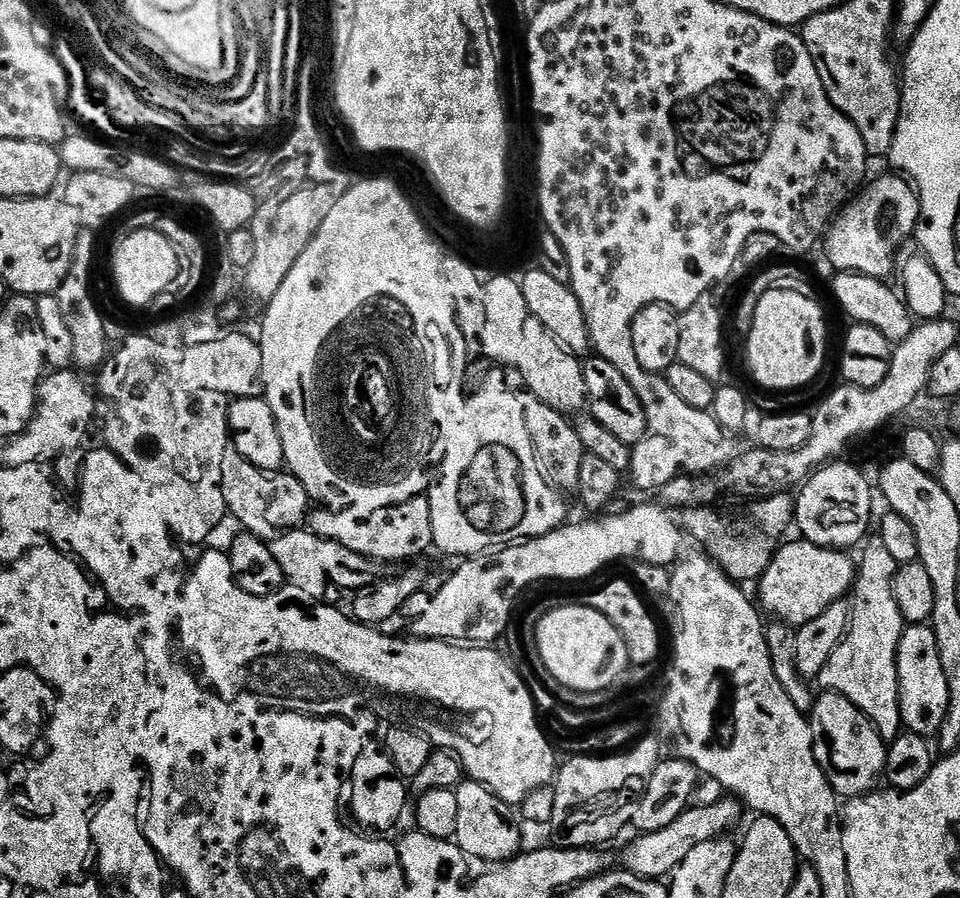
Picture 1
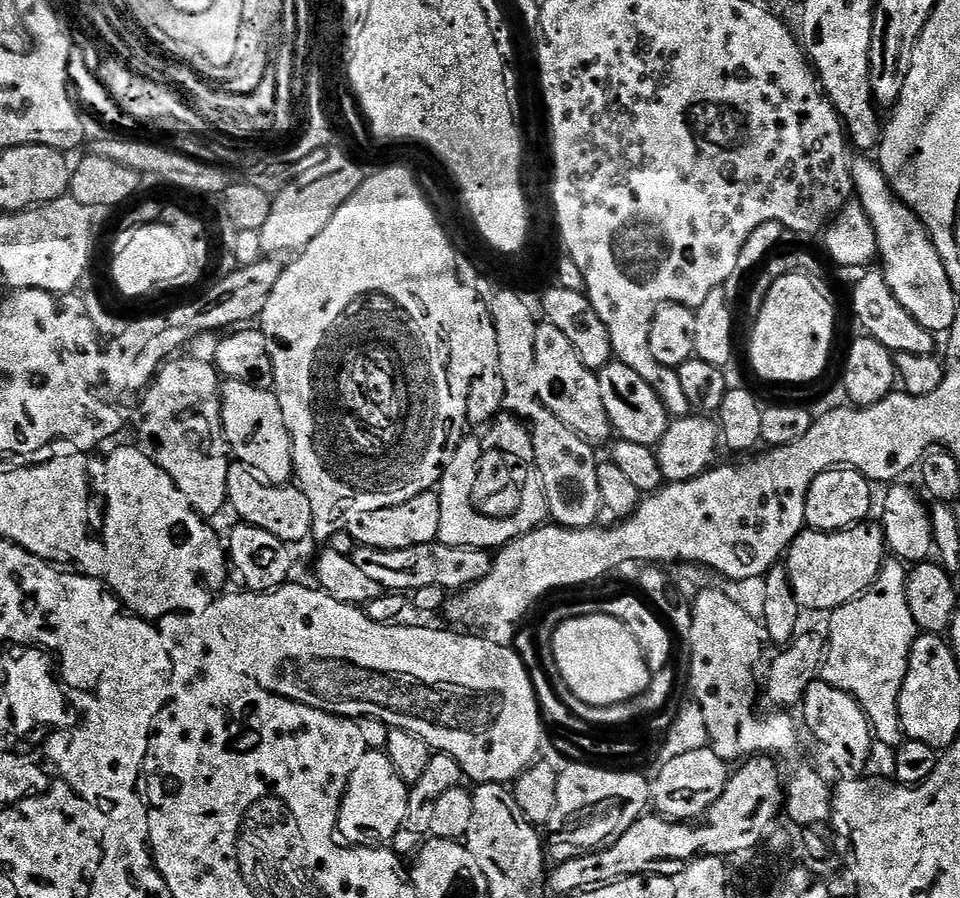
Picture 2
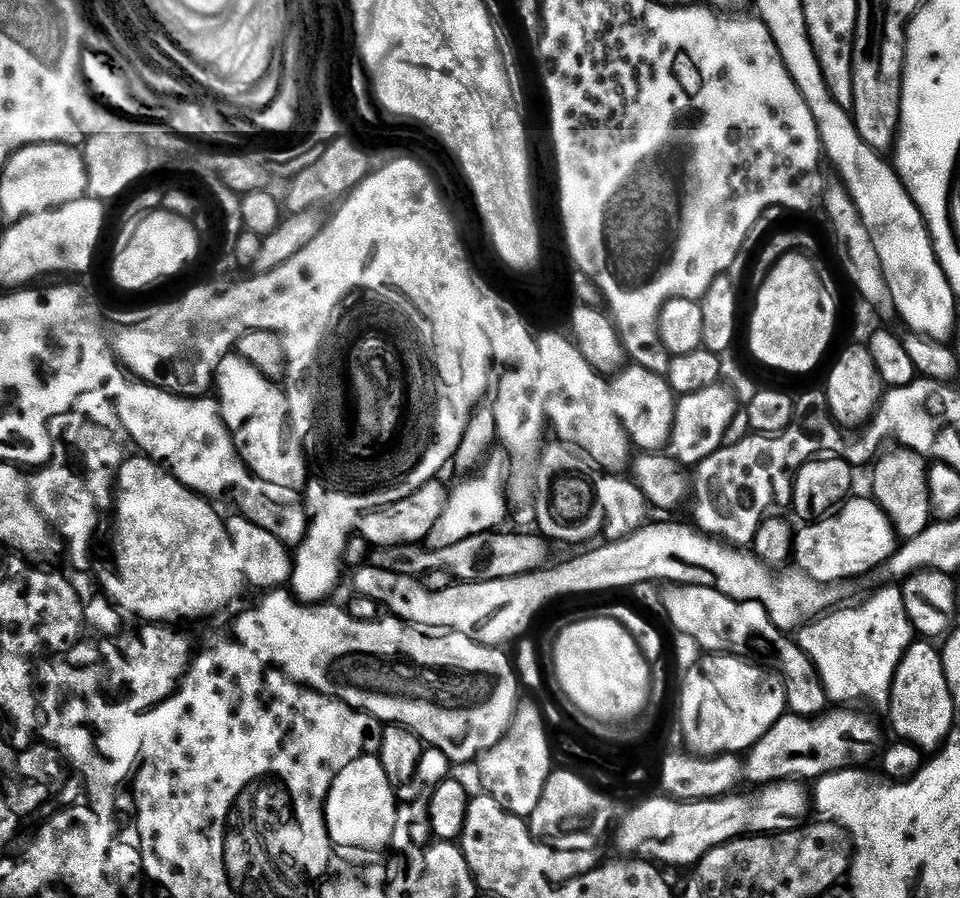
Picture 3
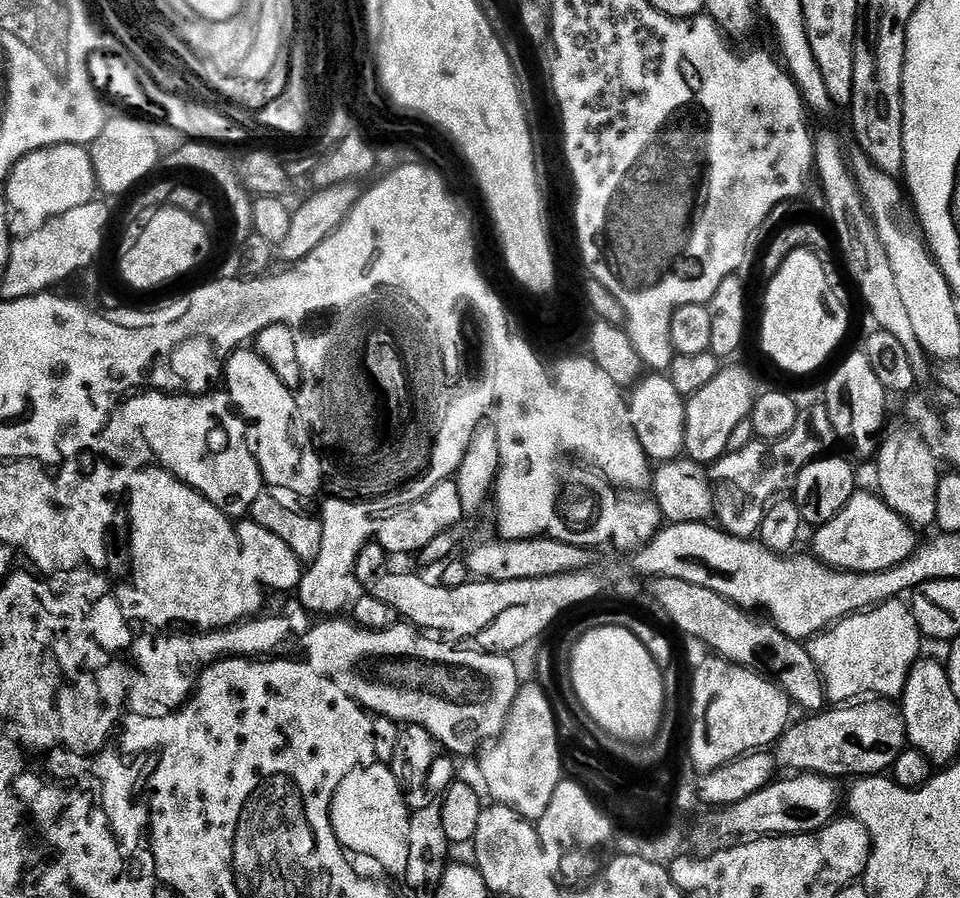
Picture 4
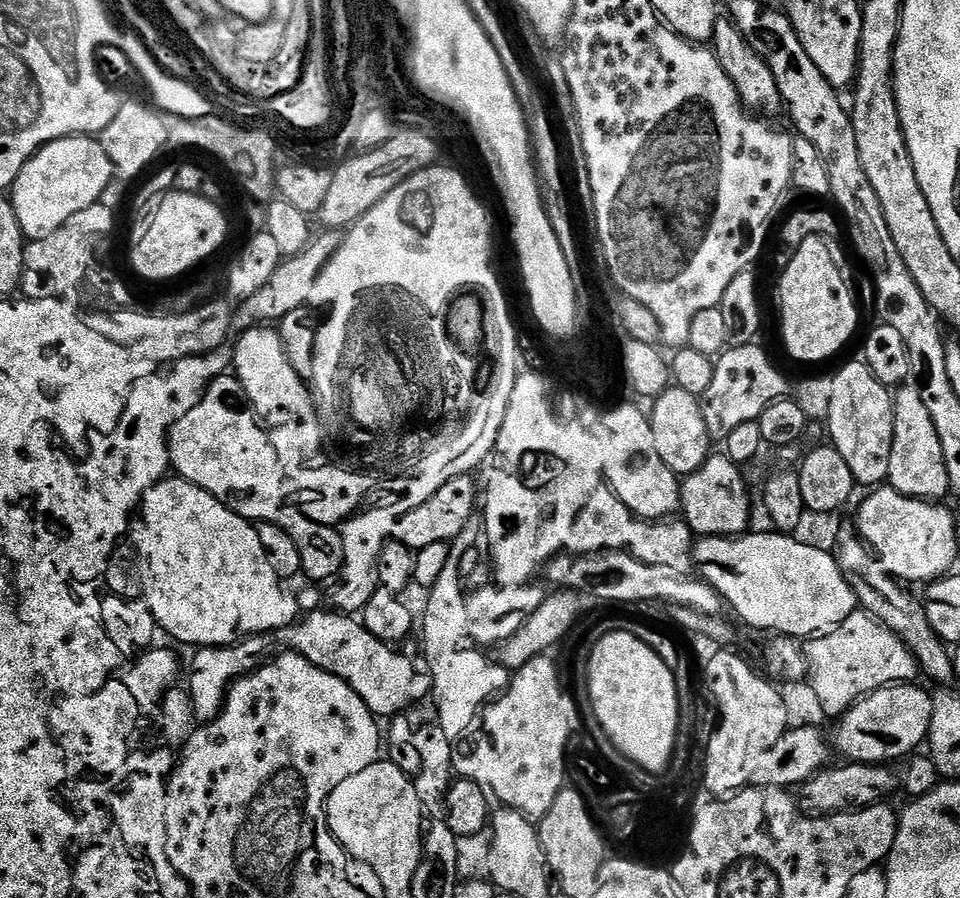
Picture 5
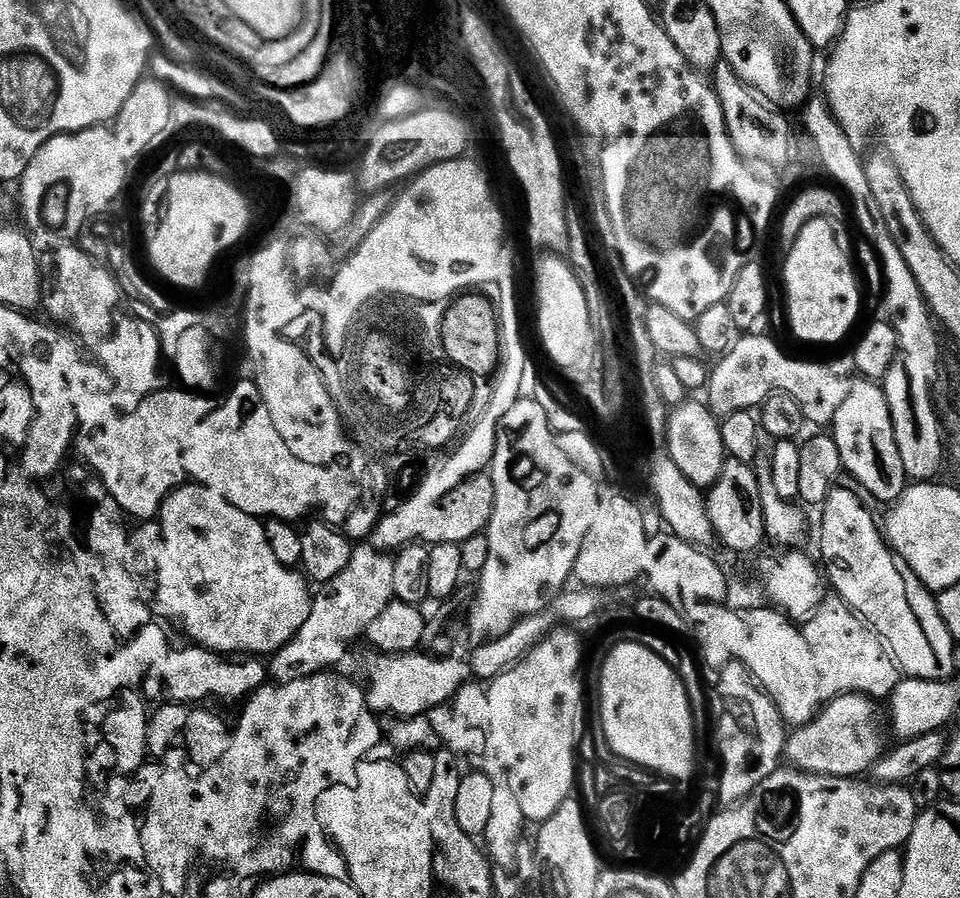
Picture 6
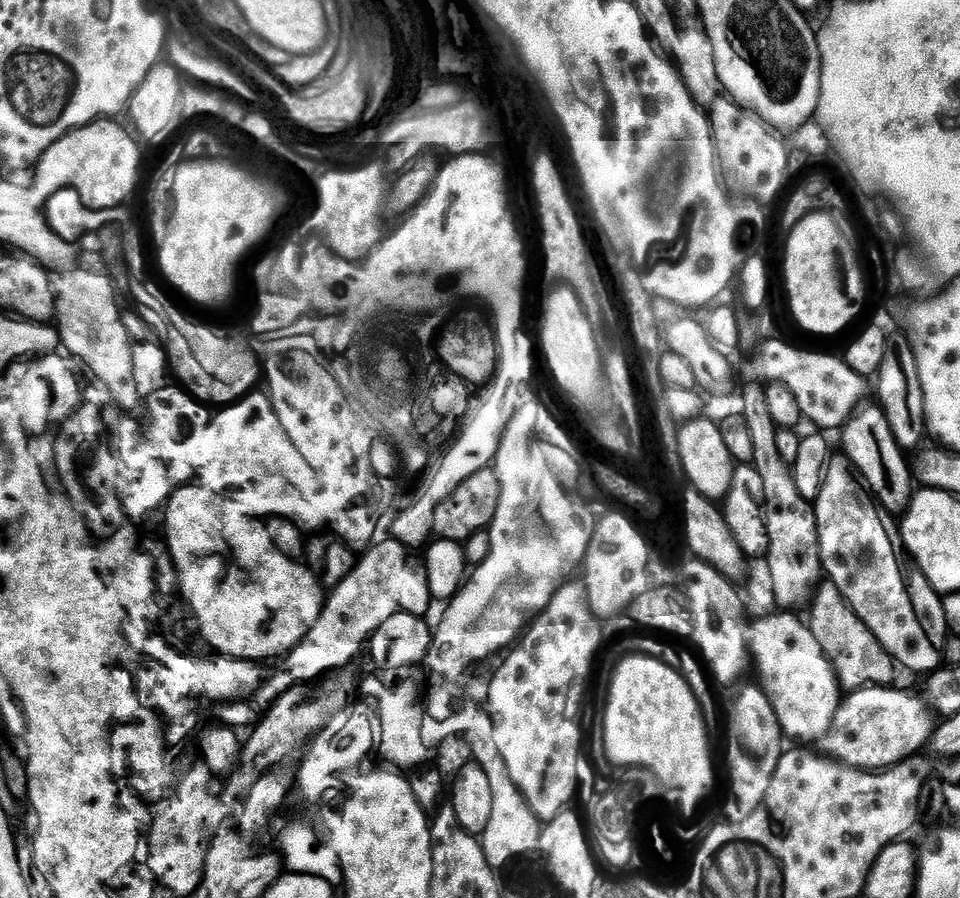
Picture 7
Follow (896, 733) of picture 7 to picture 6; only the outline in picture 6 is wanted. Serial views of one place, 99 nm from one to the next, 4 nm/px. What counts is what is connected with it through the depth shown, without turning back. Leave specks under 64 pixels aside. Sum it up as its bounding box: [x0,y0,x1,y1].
[785,693,886,779]

